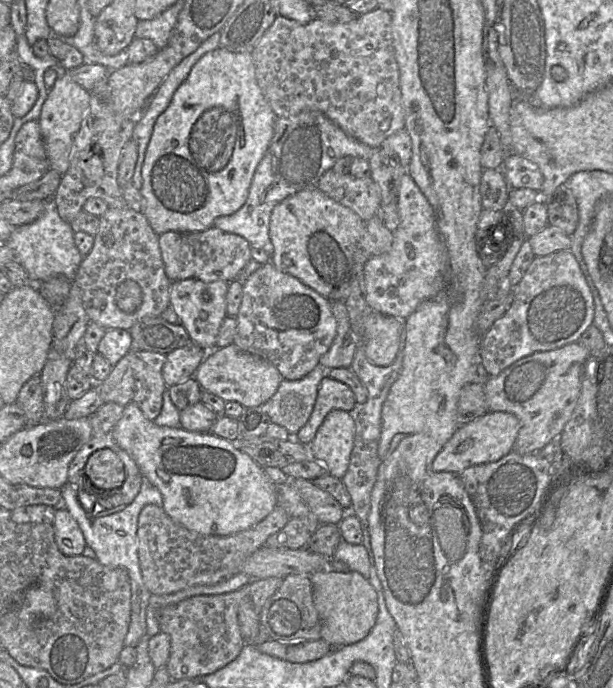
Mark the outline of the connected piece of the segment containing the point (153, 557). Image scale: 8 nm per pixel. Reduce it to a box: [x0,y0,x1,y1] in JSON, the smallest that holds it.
[138,504,289,595]

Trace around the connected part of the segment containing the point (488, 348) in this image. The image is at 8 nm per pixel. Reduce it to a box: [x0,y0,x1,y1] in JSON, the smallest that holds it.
[480,250,593,377]

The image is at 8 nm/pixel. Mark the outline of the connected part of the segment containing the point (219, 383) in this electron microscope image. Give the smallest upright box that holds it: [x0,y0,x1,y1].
[193,343,283,408]

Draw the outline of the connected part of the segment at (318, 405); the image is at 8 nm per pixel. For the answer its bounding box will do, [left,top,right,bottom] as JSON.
[293,372,357,445]

